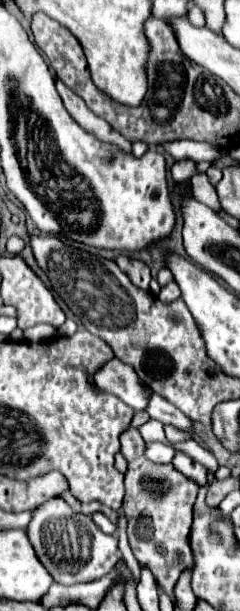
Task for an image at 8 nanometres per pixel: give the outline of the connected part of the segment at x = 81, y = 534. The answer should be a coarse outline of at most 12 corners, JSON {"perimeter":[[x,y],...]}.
{"perimeter":[[62,498],[26,532],[58,584],[94,582],[118,562],[118,538]]}

